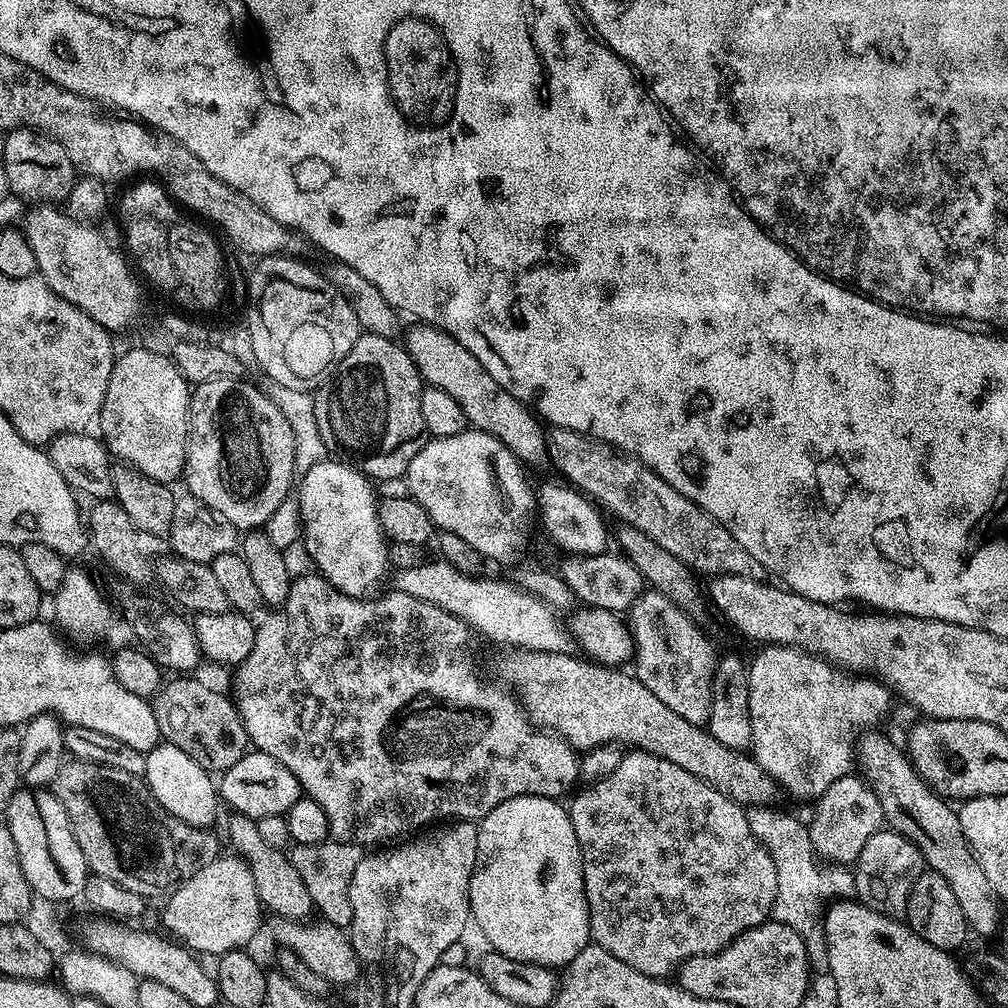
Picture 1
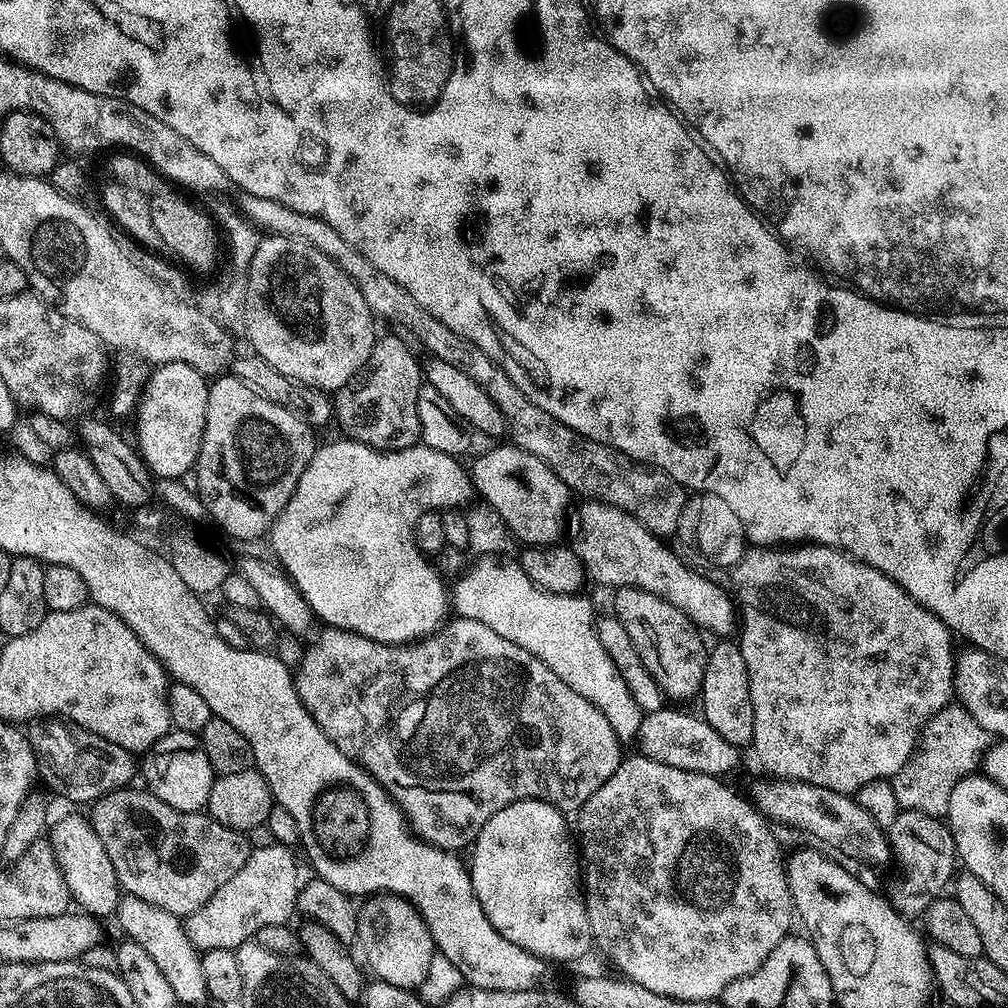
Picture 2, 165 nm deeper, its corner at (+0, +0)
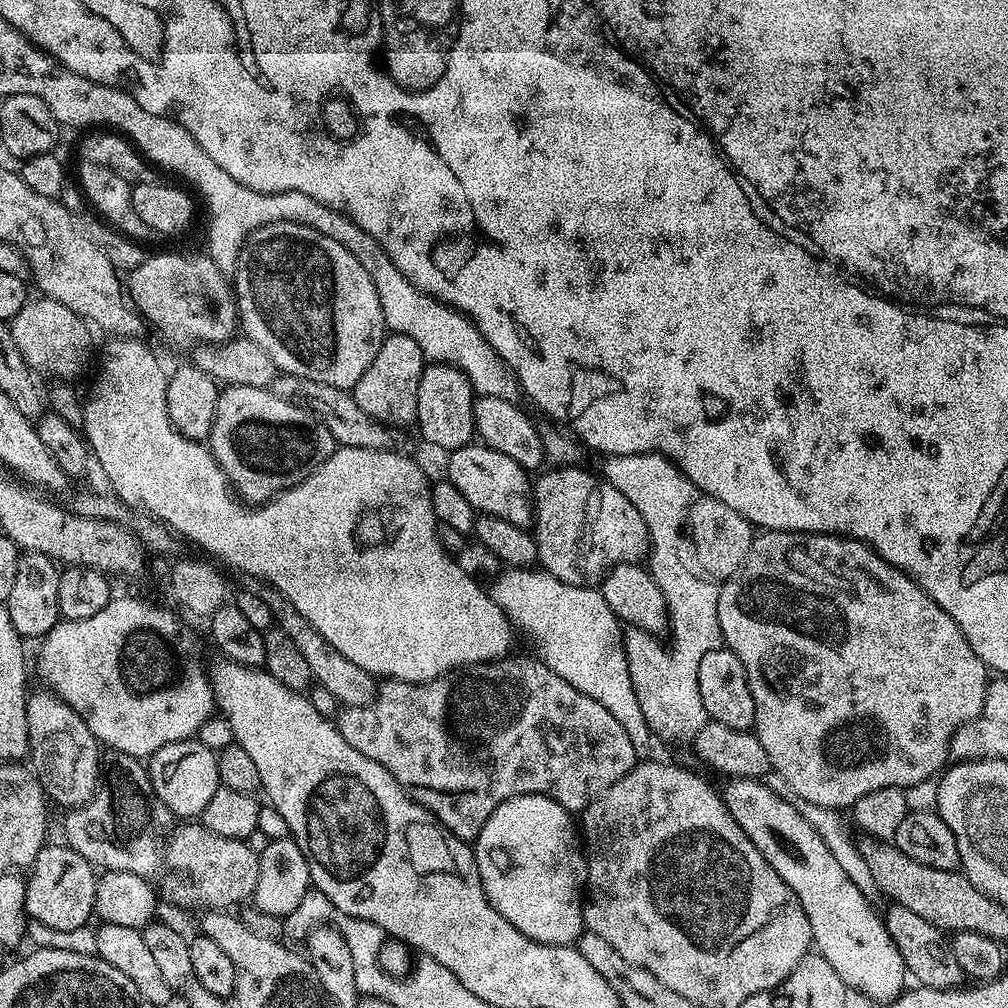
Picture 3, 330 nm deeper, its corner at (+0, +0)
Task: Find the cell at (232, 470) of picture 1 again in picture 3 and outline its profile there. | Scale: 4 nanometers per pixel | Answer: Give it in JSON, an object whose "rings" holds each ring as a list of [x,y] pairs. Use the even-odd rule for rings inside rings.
{"rings":[[[234,384],[225,387],[220,393],[220,397],[216,403],[214,422],[212,423],[210,451],[212,457],[215,458],[217,464],[219,464],[220,468],[224,471],[224,477],[228,479],[233,493],[235,493],[241,501],[247,502],[249,505],[259,506],[261,504],[267,504],[273,496],[280,495],[280,493],[286,491],[288,488],[294,487],[295,484],[300,484],[318,467],[318,465],[322,462],[326,462],[326,458],[330,458],[337,447],[336,440],[330,434],[330,430],[326,430],[326,426],[322,426],[322,422],[316,419],[311,412],[308,412],[305,408],[290,406],[290,402],[282,402],[282,398],[278,398],[268,388],[251,388],[250,386],[238,386]]]}

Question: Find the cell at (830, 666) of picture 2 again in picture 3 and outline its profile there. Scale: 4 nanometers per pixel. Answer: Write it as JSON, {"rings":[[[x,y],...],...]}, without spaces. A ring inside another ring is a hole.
{"rings":[[[761,531],[753,539],[750,554],[744,559],[740,571],[733,579],[723,581],[719,590],[720,635],[726,647],[744,663],[756,707],[754,731],[758,742],[762,742],[762,750],[766,750],[771,771],[784,779],[785,786],[793,792],[791,795],[797,801],[805,800],[812,808],[848,810],[858,802],[858,798],[862,798],[862,794],[870,794],[870,790],[908,789],[931,781],[949,763],[952,736],[959,727],[982,712],[988,699],[990,669],[984,665],[982,658],[978,658],[978,654],[974,654],[974,650],[970,650],[970,642],[966,642],[954,618],[950,618],[950,614],[946,614],[946,610],[942,610],[942,606],[938,606],[938,602],[934,602],[934,598],[924,593],[908,575],[898,571],[893,564],[887,564],[861,540],[830,536],[823,532]]]}

